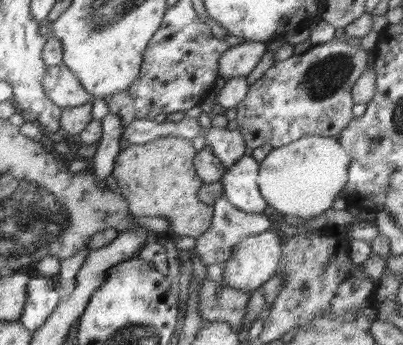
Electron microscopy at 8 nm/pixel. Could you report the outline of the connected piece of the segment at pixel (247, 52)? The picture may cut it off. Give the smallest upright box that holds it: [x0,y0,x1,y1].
[218,41,268,79]

